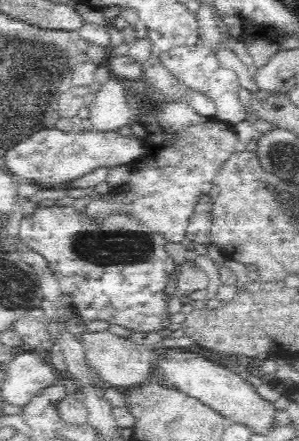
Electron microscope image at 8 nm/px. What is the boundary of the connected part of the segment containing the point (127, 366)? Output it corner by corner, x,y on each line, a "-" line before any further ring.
86,329
80,334
79,341
84,348
86,365
102,380
104,386
119,390
135,386
142,383
143,379
148,379
154,370
148,348
132,342
128,337
113,334
108,329
99,332
88,332

